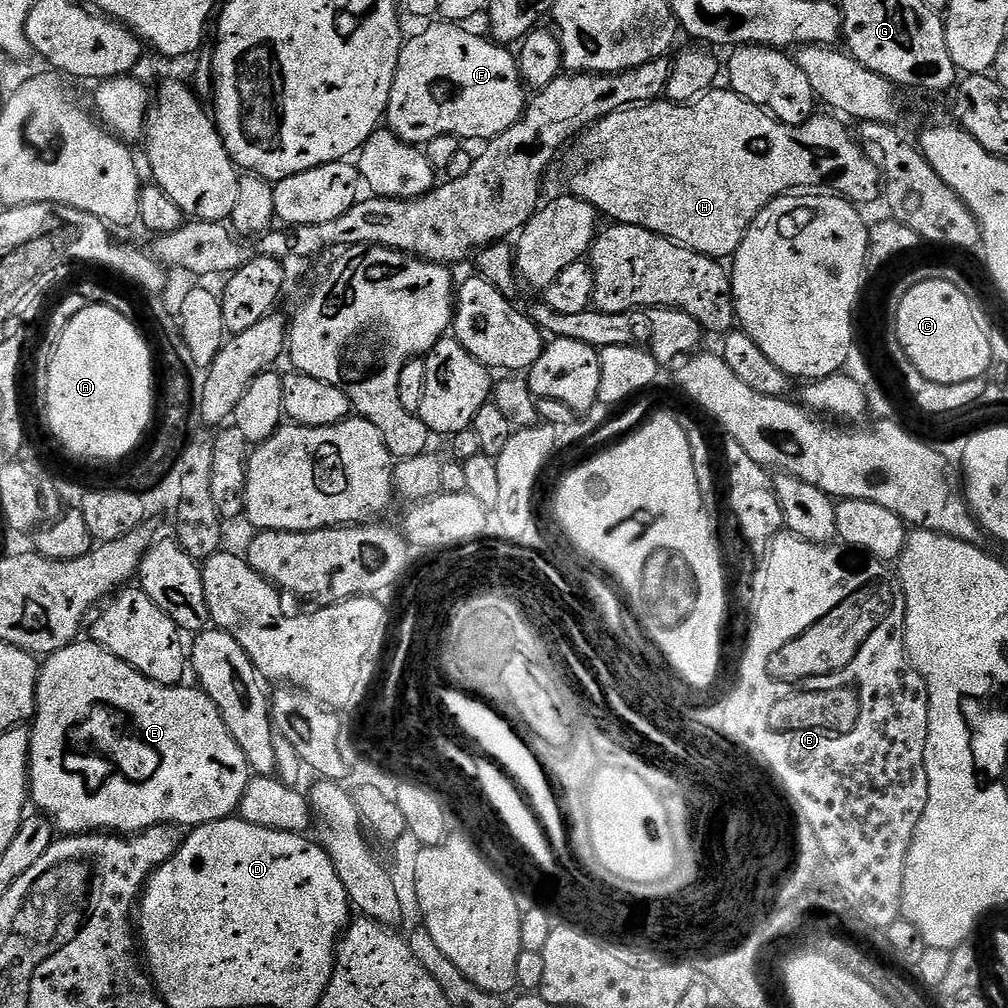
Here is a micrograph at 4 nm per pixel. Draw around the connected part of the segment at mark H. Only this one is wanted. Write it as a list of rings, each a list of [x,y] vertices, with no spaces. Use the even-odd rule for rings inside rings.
[[[713,90],[706,92],[699,100],[693,100],[689,105],[673,104],[667,99],[660,98],[655,102],[637,104],[635,108],[623,108],[606,118],[602,118],[597,124],[592,125],[587,135],[579,141],[579,143],[581,142],[580,156],[584,161],[569,174],[567,191],[571,195],[593,204],[601,217],[609,216],[609,221],[645,228],[655,232],[658,236],[665,236],[667,240],[675,240],[677,244],[682,245],[684,248],[701,252],[702,255],[713,258],[731,257],[736,253],[742,238],[746,234],[746,230],[754,222],[754,218],[758,213],[771,200],[776,200],[778,197],[791,193],[793,190],[816,190],[819,189],[816,188],[819,184],[825,184],[828,187],[825,189],[851,200],[857,206],[872,204],[876,199],[878,201],[881,199],[882,177],[880,169],[868,157],[867,152],[860,147],[859,139],[853,133],[852,136],[848,133],[847,126],[849,127],[849,125],[843,119],[837,118],[832,114],[827,114],[828,116],[816,114],[806,123],[791,128],[790,125],[783,124],[781,120],[777,120],[772,113],[765,112],[764,109],[757,106],[754,102],[742,98],[737,92],[731,90],[723,91]]]

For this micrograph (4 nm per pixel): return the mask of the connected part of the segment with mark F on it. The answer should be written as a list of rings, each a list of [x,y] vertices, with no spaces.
[[[439,22],[440,24],[432,24],[429,28],[421,30],[417,36],[409,35],[405,39],[404,47],[400,49],[400,57],[398,58],[398,70],[394,74],[394,86],[390,90],[390,102],[388,103],[388,111],[386,113],[387,127],[392,129],[394,134],[398,134],[407,142],[417,146],[426,146],[434,138],[442,138],[443,136],[458,136],[461,141],[480,140],[479,142],[487,142],[496,136],[502,135],[506,130],[510,130],[510,126],[514,126],[514,122],[520,120],[520,115],[526,107],[526,85],[524,79],[520,76],[520,71],[516,65],[515,55],[507,47],[501,46],[491,39],[483,40],[480,36],[475,36],[472,32],[467,32],[467,27],[461,26],[456,22]]]

